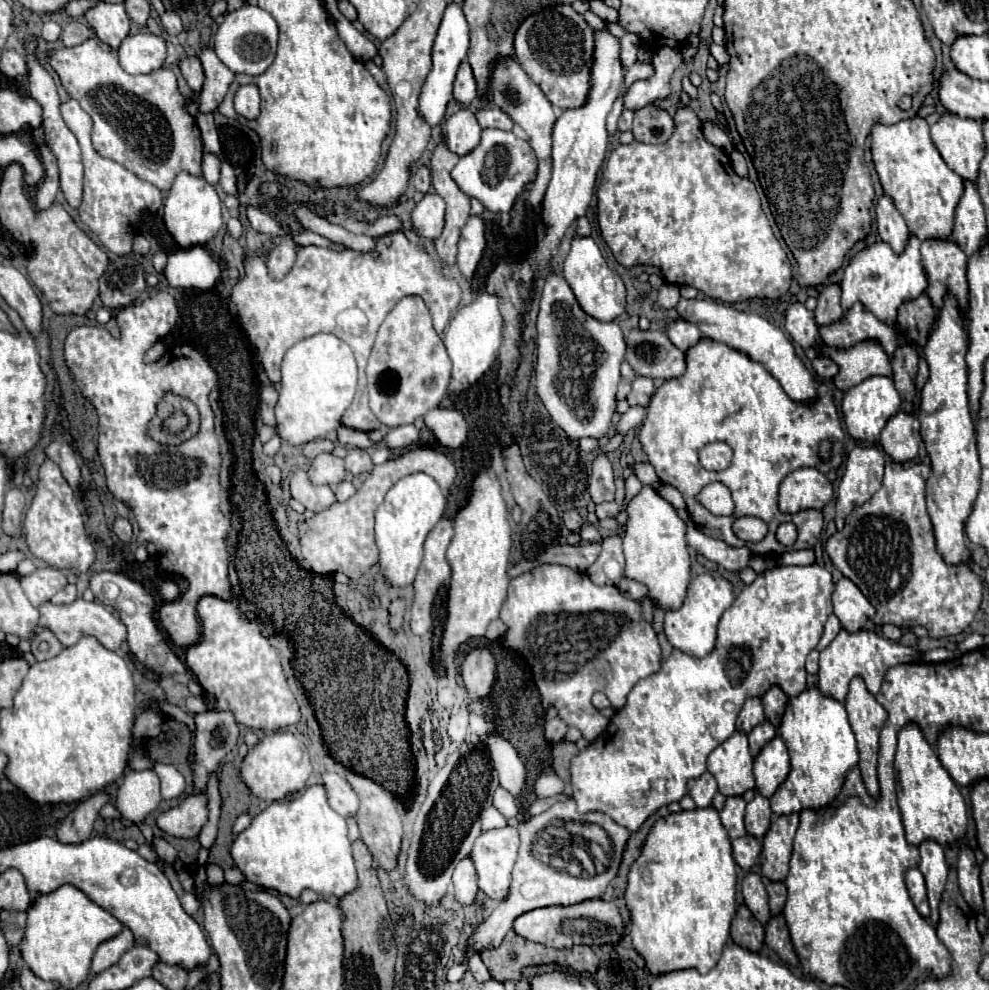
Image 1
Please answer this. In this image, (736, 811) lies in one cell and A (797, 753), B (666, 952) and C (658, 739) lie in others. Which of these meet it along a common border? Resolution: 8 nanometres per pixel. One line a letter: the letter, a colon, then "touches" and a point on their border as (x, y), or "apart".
A: apart
B: touches (724, 826)
C: apart

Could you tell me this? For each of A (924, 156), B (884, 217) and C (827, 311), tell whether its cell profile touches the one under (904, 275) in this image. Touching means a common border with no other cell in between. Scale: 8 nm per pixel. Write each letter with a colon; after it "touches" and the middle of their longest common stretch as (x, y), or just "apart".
A: touches (915, 235)
B: touches (891, 245)
C: touches (840, 299)

